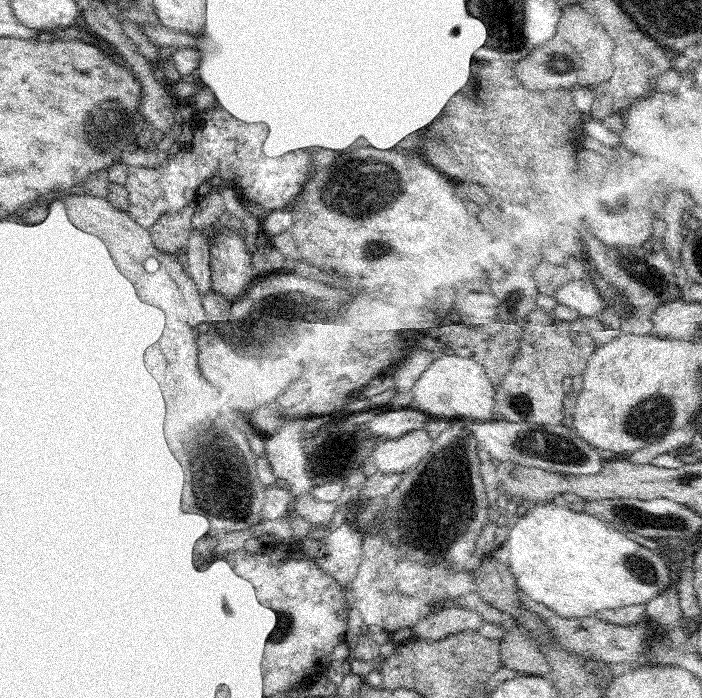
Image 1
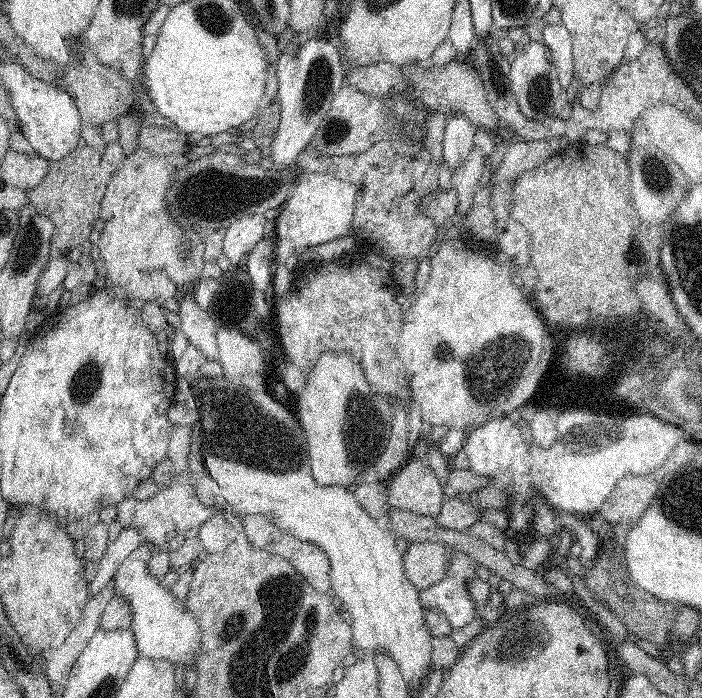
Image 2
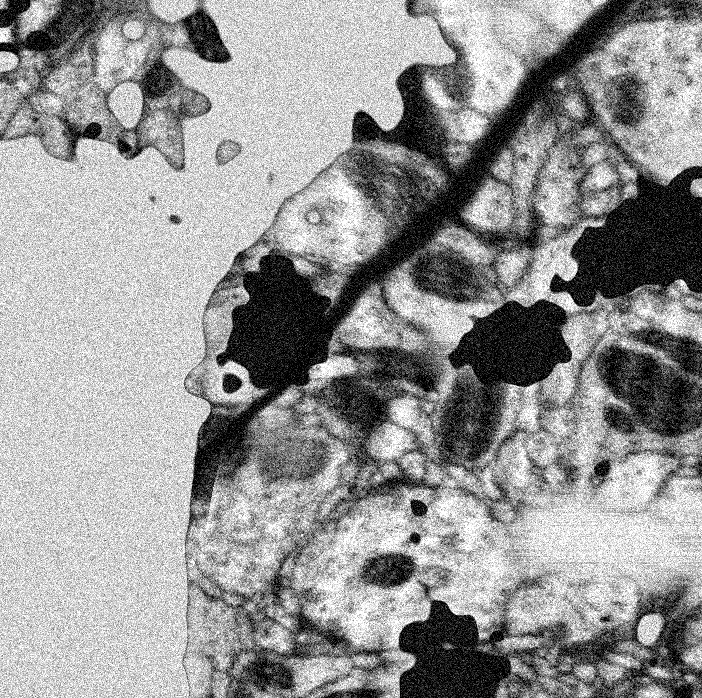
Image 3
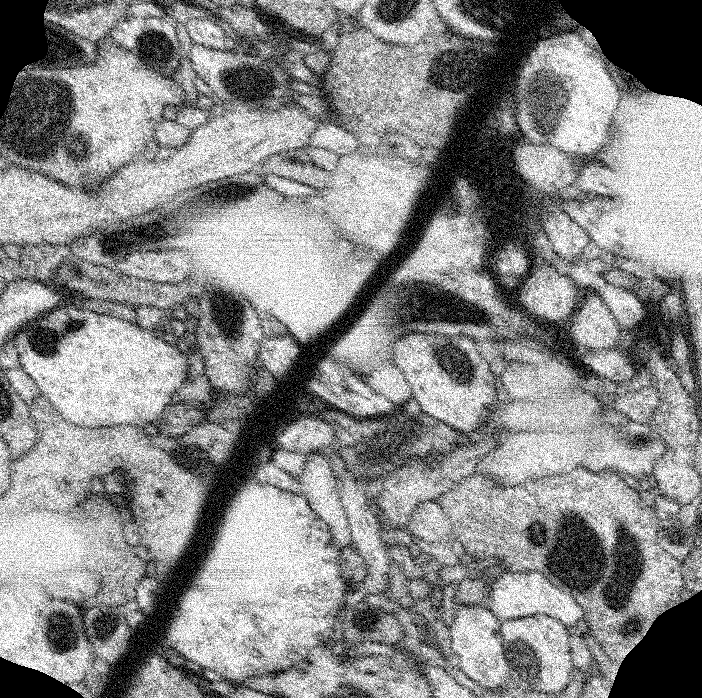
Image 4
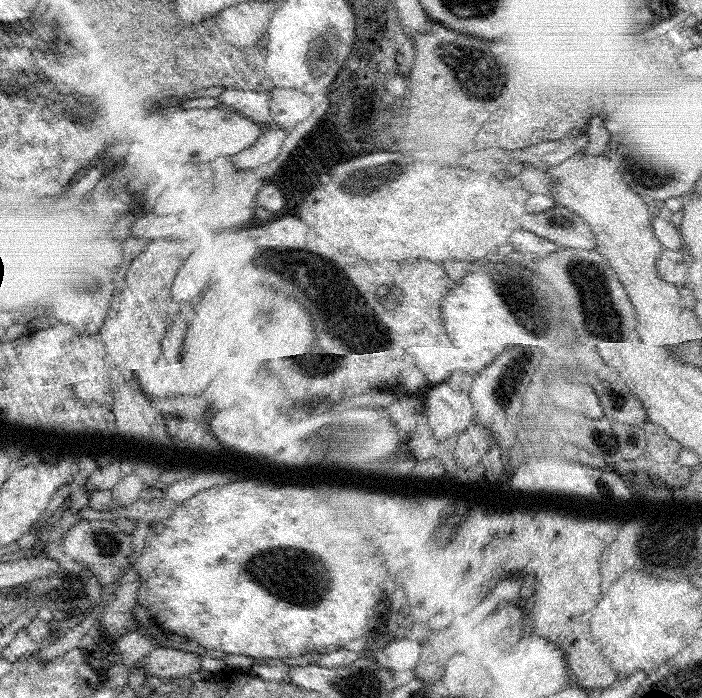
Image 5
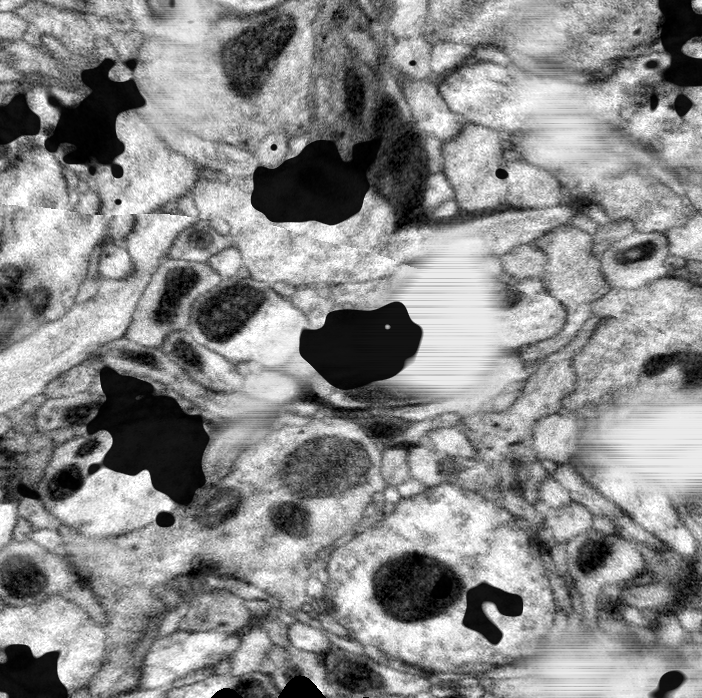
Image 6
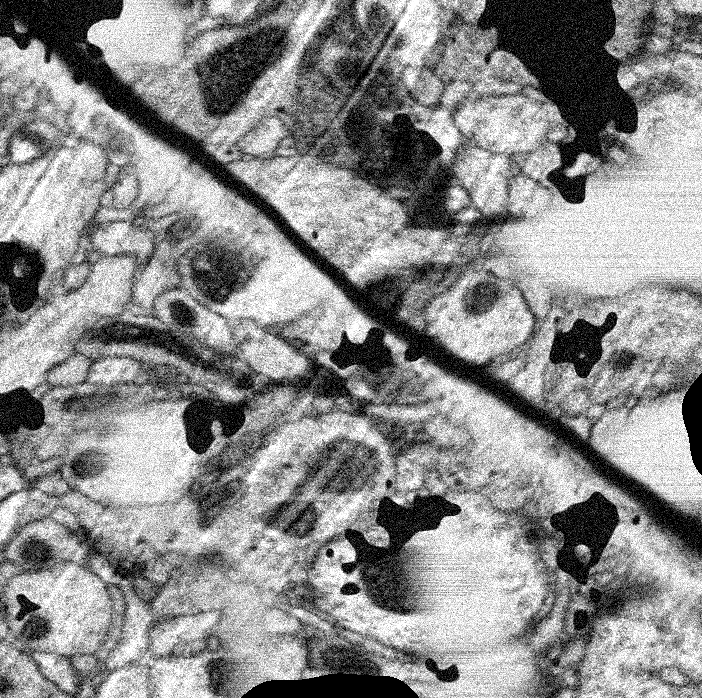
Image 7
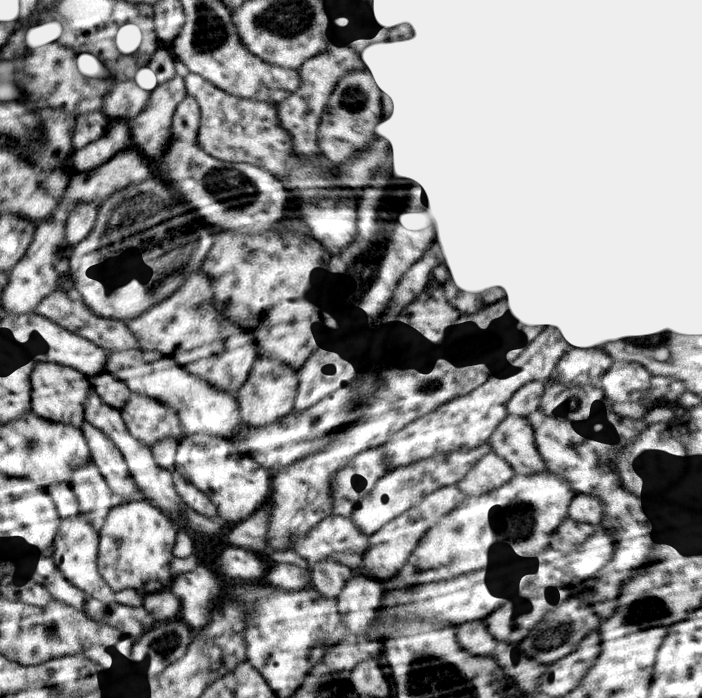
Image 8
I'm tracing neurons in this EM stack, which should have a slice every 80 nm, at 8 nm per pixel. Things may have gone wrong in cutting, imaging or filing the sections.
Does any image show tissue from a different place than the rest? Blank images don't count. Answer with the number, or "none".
8

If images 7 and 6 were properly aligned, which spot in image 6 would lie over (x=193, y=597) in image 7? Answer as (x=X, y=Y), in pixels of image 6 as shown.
(x=205, y=612)

